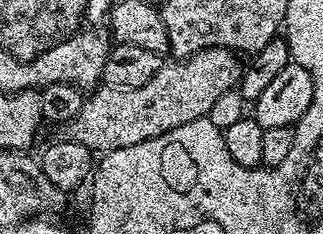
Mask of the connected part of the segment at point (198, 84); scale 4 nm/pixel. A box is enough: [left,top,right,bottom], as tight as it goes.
[64,49,244,155]

